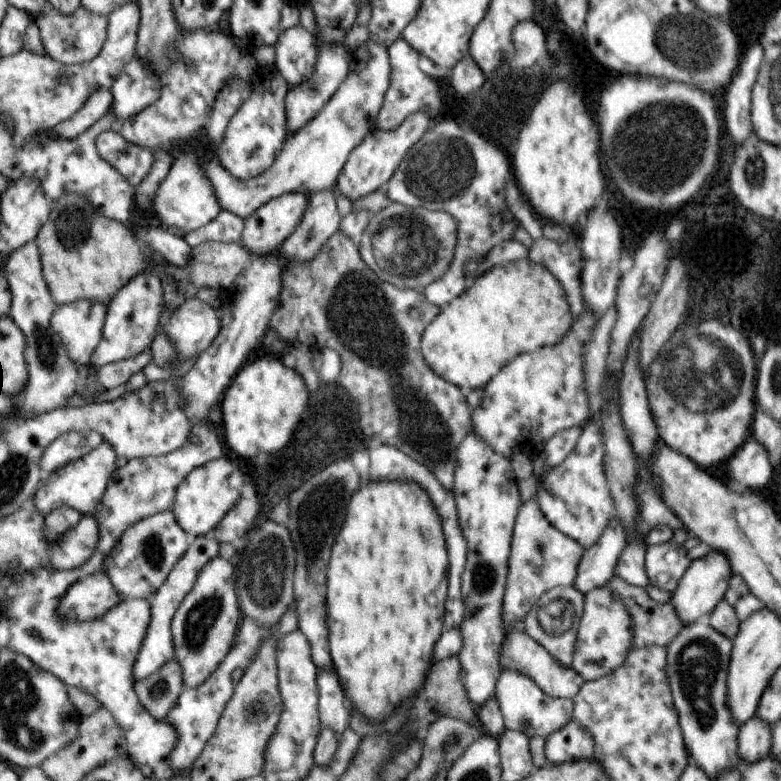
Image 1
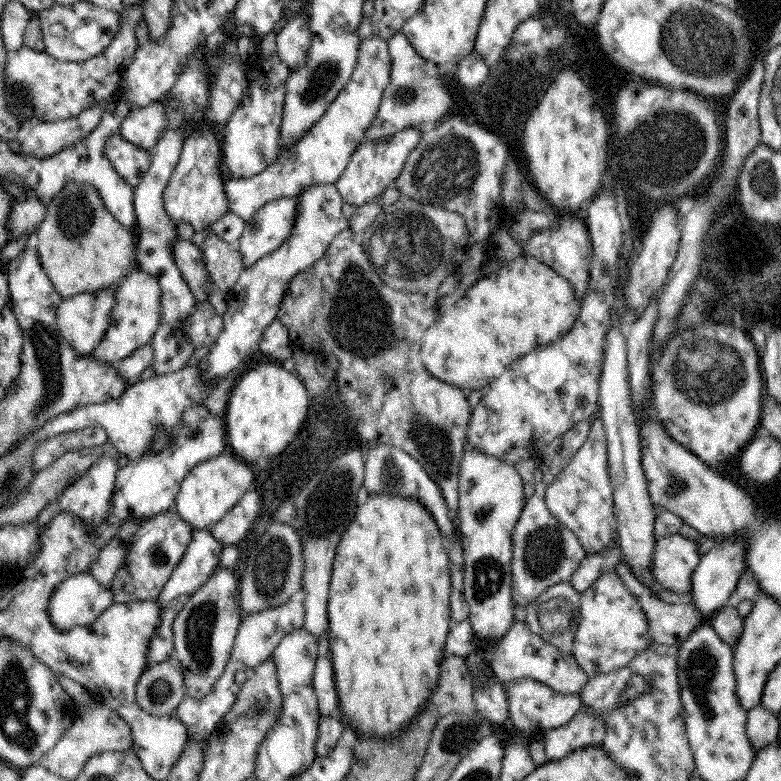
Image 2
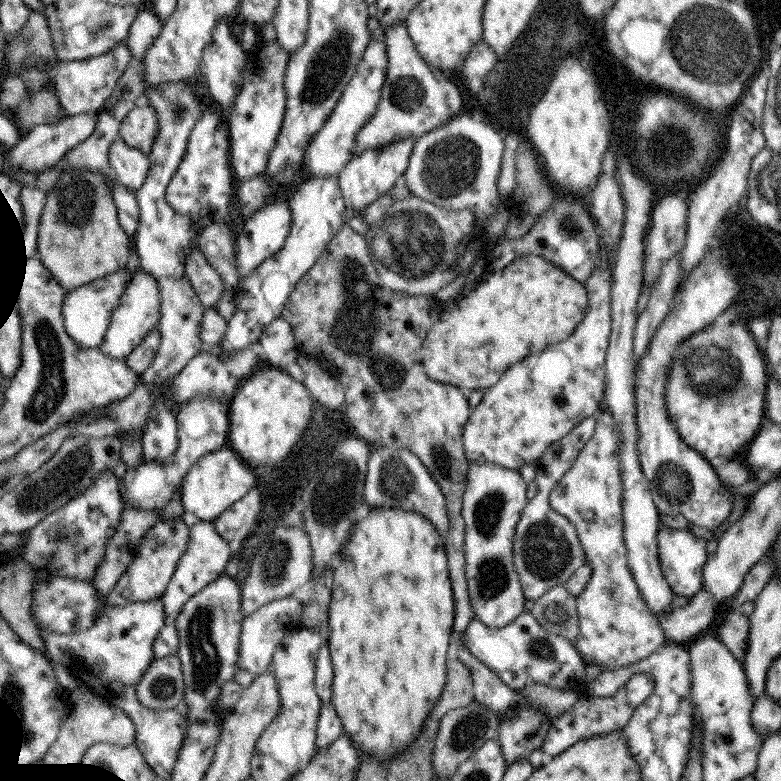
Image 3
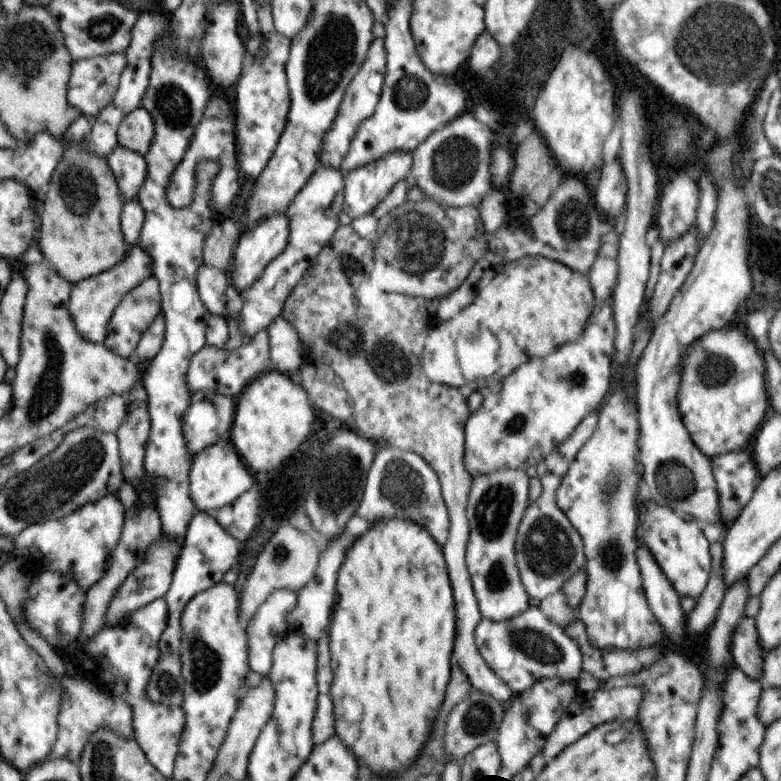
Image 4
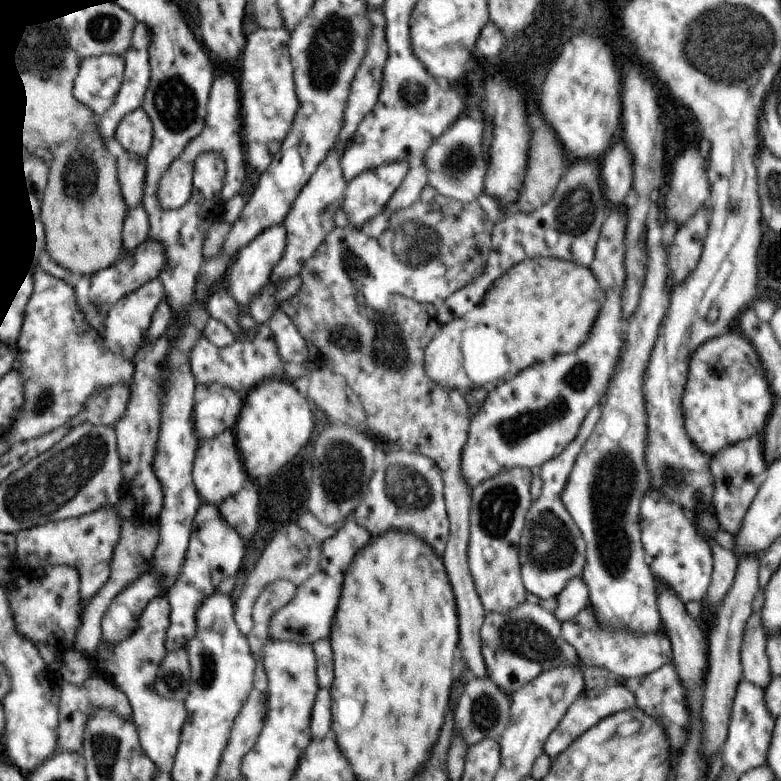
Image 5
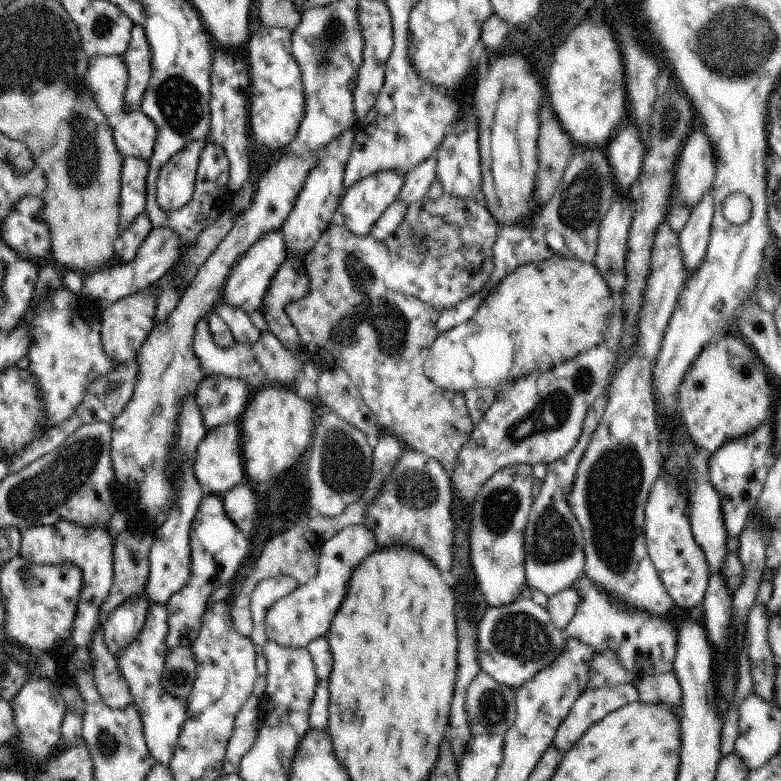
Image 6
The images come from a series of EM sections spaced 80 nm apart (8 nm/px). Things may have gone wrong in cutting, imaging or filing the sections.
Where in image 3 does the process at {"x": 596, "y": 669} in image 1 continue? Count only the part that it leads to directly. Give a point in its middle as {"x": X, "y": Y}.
{"x": 616, "y": 629}

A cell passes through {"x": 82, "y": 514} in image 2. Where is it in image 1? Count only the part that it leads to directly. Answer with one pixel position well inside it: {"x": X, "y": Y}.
{"x": 81, "y": 484}

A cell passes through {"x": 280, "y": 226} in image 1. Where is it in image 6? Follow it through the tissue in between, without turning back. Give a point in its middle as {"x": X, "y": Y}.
{"x": 249, "y": 280}

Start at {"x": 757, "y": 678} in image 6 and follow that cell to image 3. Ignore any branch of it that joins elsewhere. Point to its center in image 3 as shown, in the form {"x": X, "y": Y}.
{"x": 734, "y": 633}

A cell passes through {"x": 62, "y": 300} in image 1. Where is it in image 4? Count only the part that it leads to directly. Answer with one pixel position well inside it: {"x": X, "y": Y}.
{"x": 80, "y": 232}

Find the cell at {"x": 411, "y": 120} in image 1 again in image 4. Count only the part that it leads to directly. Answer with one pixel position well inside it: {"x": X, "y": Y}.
{"x": 365, "y": 189}

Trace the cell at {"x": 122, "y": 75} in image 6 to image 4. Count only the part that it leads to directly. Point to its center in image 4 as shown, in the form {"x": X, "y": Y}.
{"x": 94, "y": 81}

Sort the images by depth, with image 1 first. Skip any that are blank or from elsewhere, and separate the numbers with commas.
1, 2, 3, 4, 5, 6

